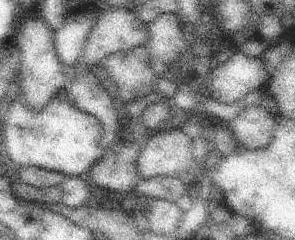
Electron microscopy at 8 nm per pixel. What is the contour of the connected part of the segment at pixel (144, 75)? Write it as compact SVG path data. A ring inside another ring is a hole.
M135 46L133 50L123 50L109 54L97 62L97 68L105 70L111 82L117 86L117 102L131 106L135 96L149 96L157 92L155 74L151 72L147 46Z

